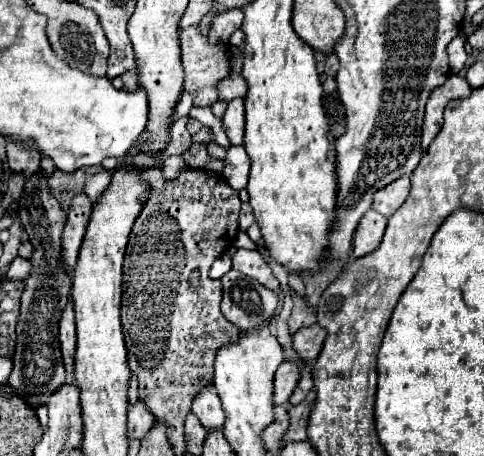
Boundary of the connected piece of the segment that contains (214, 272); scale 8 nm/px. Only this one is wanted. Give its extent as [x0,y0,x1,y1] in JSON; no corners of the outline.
[209,254,231,278]

